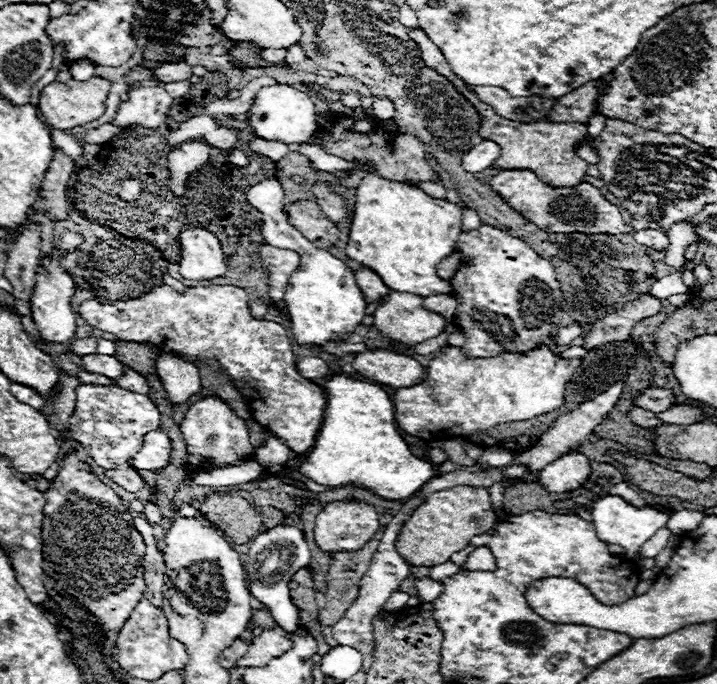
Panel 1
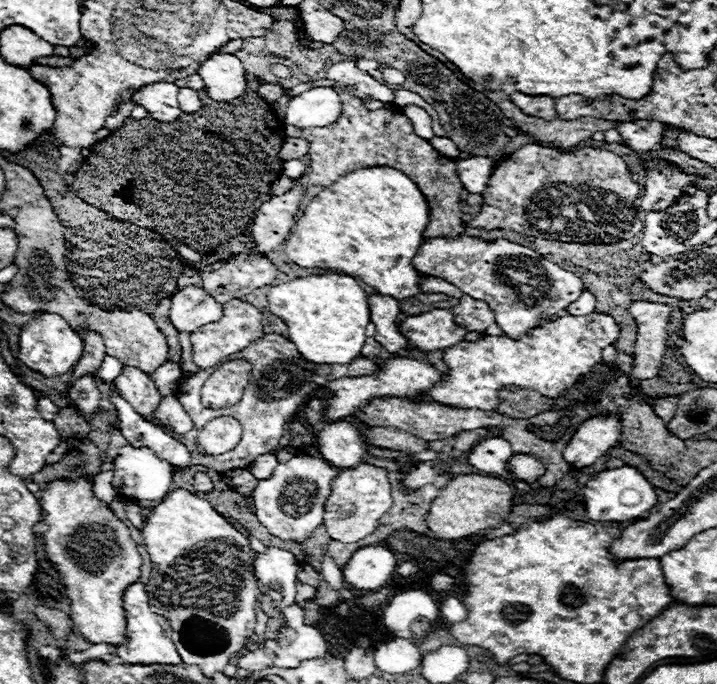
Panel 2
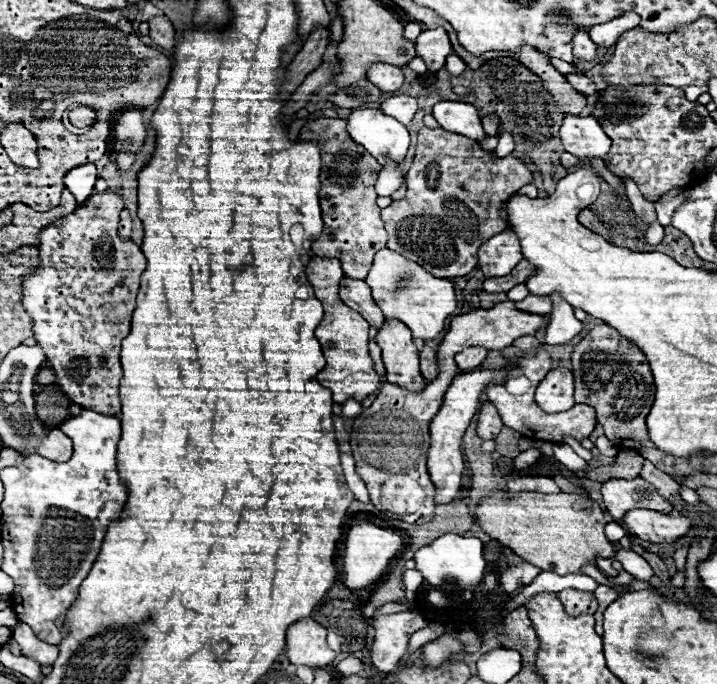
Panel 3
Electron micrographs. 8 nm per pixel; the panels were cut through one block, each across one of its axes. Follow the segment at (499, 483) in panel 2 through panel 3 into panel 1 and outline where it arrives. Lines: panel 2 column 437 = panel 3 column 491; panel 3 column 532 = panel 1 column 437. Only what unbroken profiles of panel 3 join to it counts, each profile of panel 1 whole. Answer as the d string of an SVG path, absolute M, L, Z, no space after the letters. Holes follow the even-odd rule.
M450 488L435 492L420 504L414 514L404 522L398 538L396 550L410 566L436 566L460 548L470 544L470 538L492 530L496 524L496 514L490 504L490 494L484 488Z

